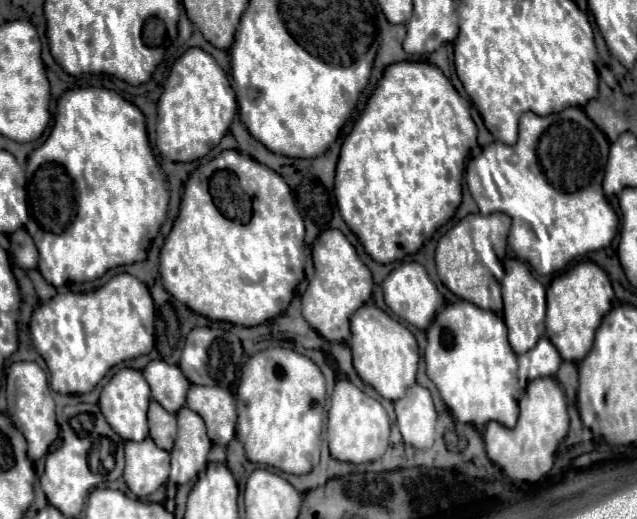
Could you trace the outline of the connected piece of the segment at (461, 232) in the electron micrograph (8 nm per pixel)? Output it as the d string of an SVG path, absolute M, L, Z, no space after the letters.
M502 212L489 215L470 214L460 220L456 226L452 226L440 240L436 248L436 268L442 284L454 292L462 300L470 300L482 310L501 313L503 301L500 282L505 275L504 259L506 258L507 236L511 226L511 218Z

